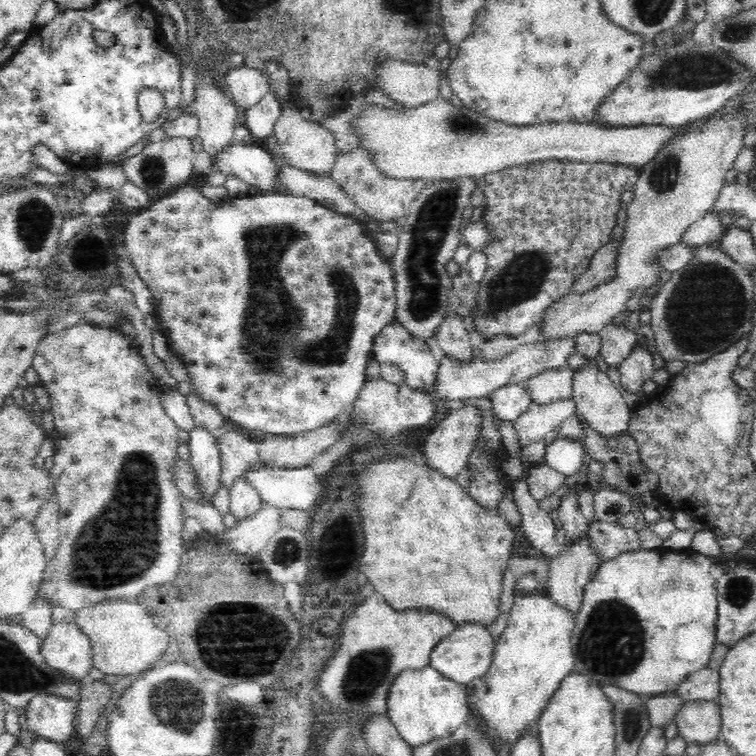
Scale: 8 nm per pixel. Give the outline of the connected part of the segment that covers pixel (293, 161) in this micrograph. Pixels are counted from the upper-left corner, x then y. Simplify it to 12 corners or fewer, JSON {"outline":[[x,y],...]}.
{"outline":[[284,105],[274,133],[286,164],[328,175],[337,138]]}

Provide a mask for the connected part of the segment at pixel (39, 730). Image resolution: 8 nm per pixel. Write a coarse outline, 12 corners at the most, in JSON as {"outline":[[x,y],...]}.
{"outline":[[36,694],[25,708],[30,730],[63,744],[78,703]]}

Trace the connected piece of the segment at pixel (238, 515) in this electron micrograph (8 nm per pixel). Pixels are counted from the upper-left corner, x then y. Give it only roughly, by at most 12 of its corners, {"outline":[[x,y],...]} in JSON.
{"outline":[[244,475],[229,491],[230,511],[238,522],[261,507],[258,491]]}

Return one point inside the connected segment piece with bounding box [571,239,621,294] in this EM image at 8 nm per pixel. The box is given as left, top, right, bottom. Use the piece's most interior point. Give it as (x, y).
(602, 268)

